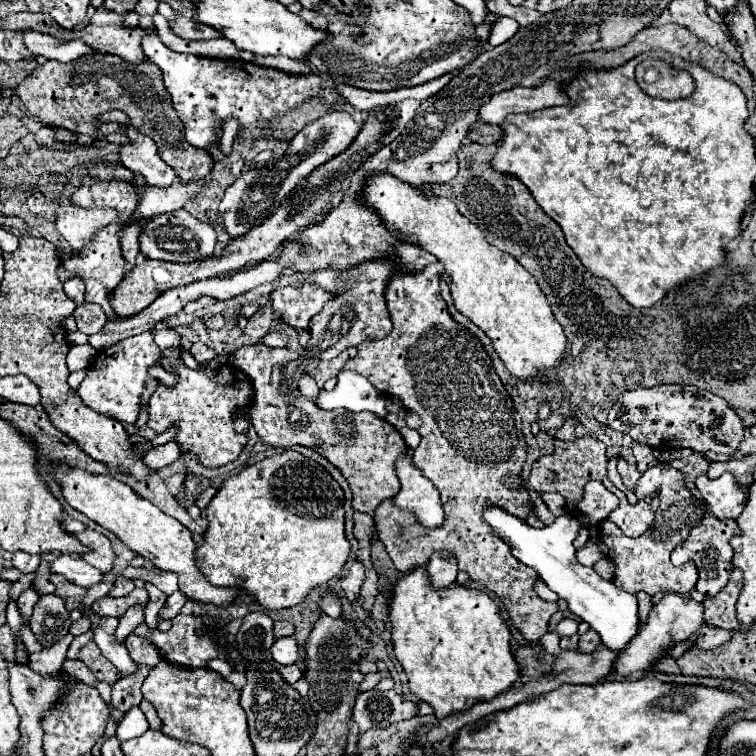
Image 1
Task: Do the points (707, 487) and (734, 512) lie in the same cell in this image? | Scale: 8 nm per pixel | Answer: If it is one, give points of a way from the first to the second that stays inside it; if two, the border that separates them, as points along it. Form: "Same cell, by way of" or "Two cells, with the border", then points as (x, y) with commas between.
Same cell, by way of (729, 493)

